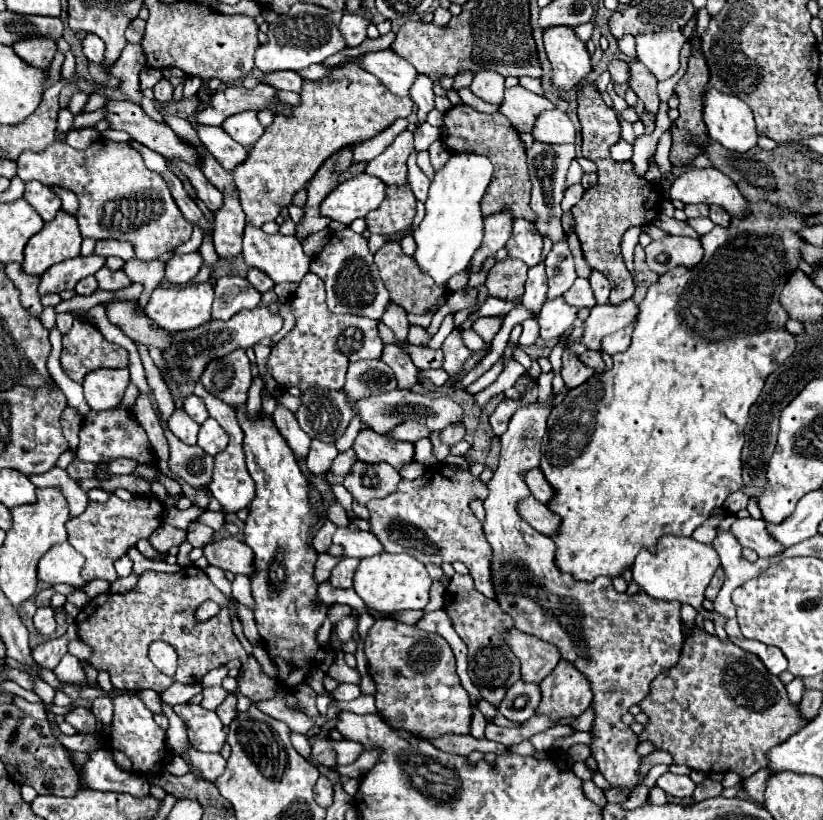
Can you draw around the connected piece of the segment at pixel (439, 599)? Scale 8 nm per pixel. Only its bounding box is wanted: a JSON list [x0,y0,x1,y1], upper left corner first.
[424,581,444,611]

